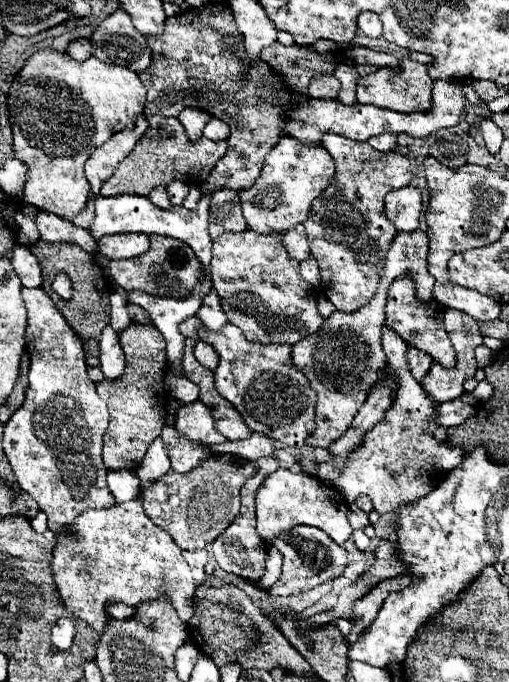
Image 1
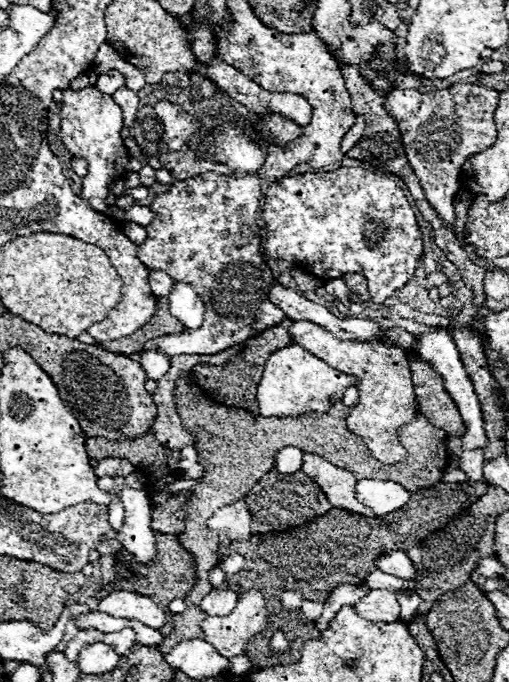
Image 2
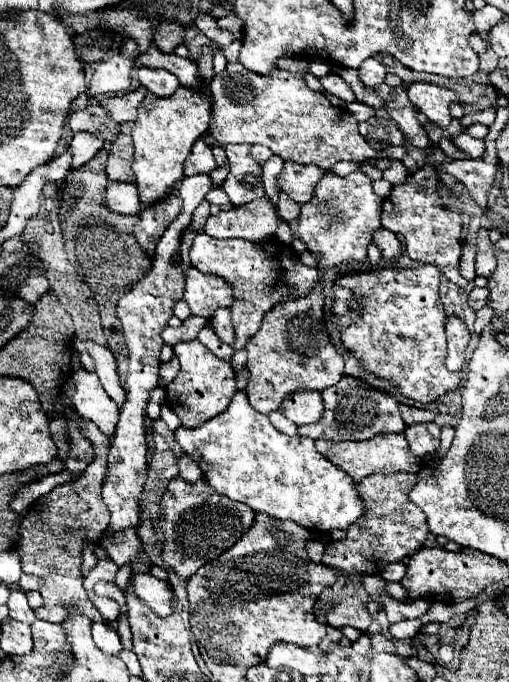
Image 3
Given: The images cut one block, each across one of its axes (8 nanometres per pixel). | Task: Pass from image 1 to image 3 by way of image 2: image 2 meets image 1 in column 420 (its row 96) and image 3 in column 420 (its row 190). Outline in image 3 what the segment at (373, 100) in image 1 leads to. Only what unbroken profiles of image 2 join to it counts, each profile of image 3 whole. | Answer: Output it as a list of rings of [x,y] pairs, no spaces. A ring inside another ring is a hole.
[[[416,82],[408,88],[408,98],[414,106],[418,106],[428,120],[436,122],[440,128],[446,128],[452,121],[449,105],[460,103],[456,93],[436,84]]]

